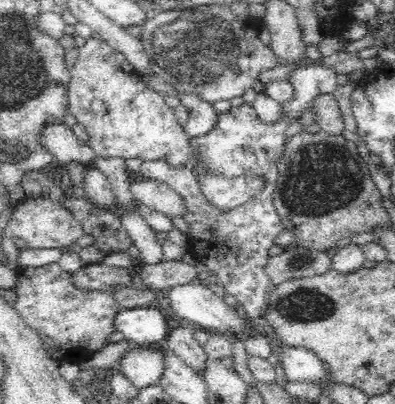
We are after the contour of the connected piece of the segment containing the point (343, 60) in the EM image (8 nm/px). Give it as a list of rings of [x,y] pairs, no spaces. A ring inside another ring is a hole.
[[[341,49],[330,54],[330,56],[322,57],[322,60],[314,61],[306,58],[301,61],[299,68],[304,68],[306,65],[322,64],[332,68],[336,74],[348,74],[348,72],[354,72],[354,70],[362,71],[363,69],[373,72],[377,70],[378,60],[377,56],[361,60],[358,57],[358,53],[348,53]]]

